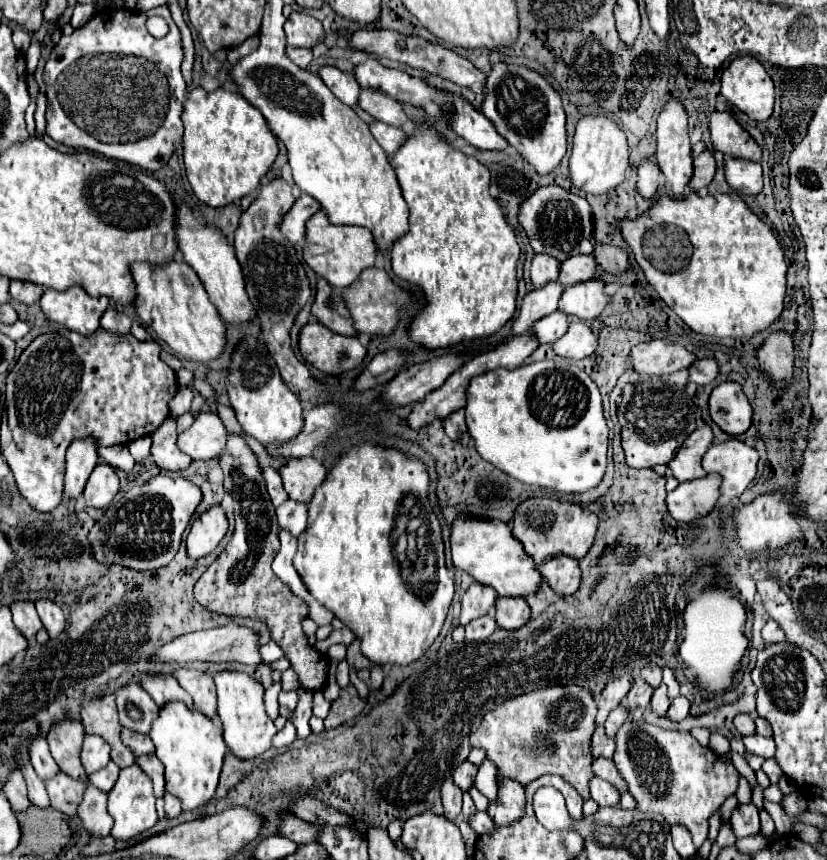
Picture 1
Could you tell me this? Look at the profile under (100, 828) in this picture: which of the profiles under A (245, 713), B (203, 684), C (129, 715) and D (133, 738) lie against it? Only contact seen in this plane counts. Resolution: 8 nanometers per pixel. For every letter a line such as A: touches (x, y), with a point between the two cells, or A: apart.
A: apart
B: apart
C: apart
D: apart

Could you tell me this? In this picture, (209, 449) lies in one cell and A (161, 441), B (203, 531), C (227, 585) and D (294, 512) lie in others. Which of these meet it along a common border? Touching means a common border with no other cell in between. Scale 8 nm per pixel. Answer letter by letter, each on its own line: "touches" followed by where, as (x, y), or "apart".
A: touches (181, 449)
B: apart
C: touches (224, 447)
D: apart

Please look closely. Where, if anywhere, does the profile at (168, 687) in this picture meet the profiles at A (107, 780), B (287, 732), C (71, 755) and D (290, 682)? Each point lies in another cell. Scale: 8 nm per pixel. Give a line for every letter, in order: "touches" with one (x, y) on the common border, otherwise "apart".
A: apart
B: apart
C: apart
D: apart

